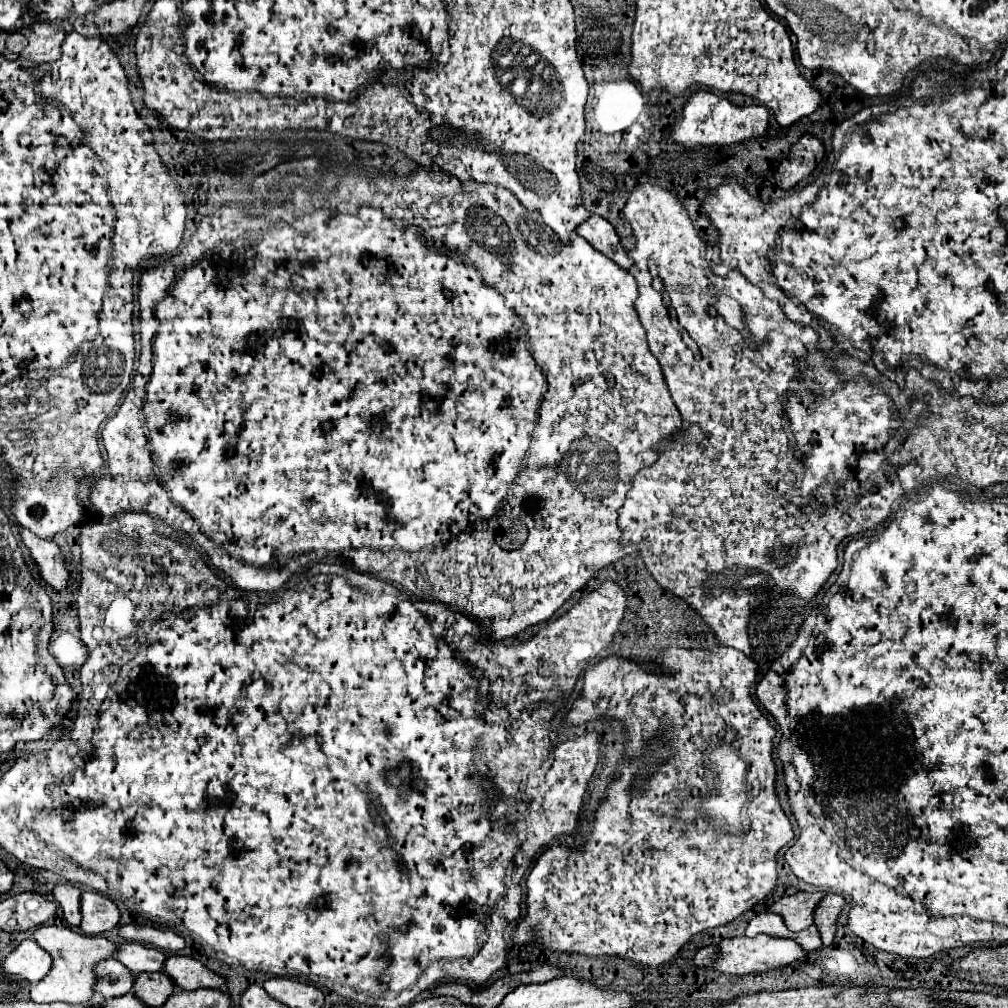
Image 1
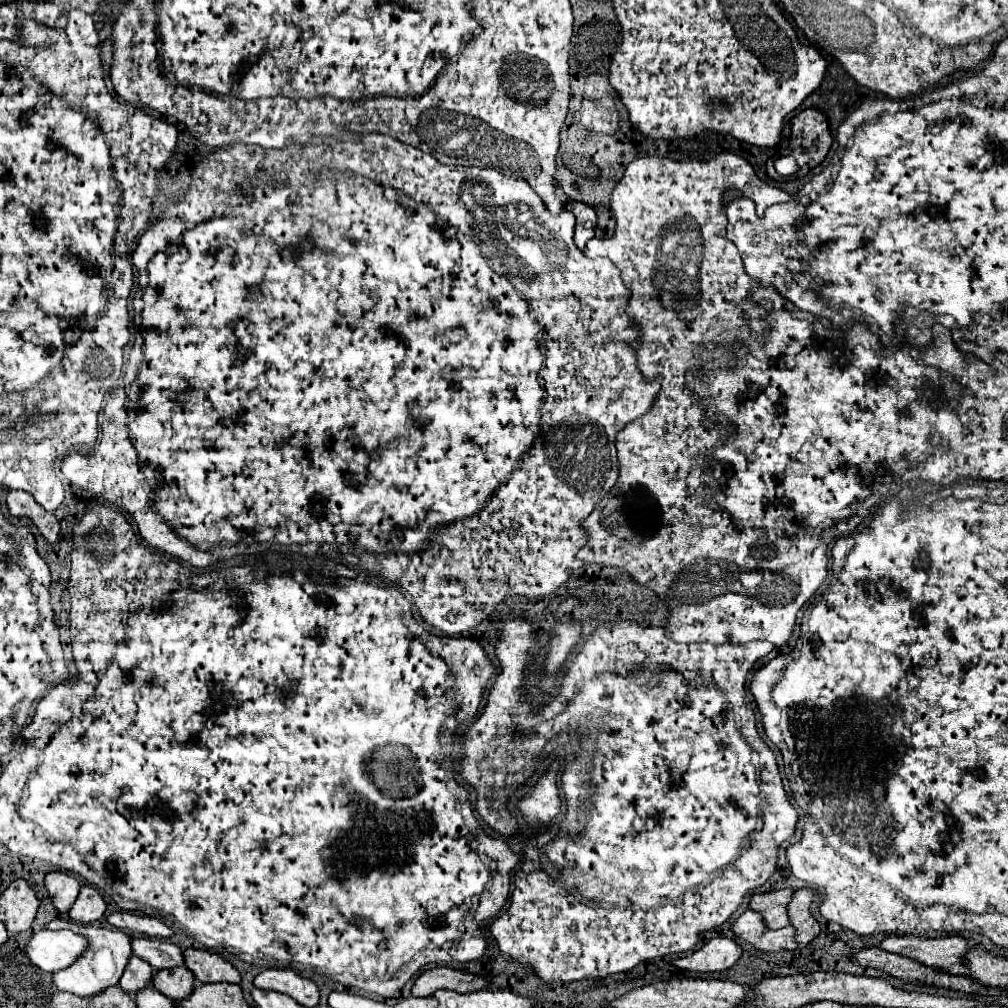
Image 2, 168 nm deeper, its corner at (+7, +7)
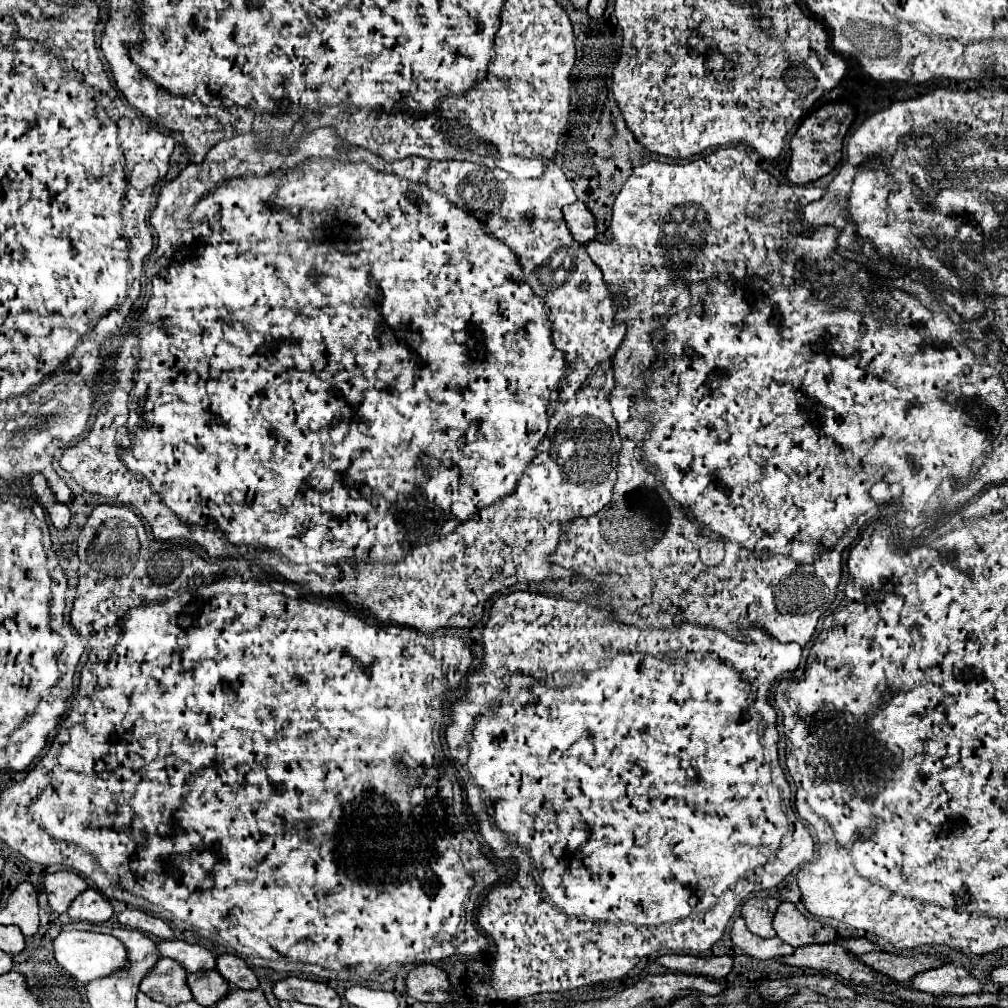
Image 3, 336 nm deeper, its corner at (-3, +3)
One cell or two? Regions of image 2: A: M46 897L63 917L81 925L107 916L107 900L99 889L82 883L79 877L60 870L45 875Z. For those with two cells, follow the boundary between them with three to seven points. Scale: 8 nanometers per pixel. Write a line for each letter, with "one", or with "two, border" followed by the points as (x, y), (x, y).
A: two, border (82, 883), (74, 900), (66, 916)

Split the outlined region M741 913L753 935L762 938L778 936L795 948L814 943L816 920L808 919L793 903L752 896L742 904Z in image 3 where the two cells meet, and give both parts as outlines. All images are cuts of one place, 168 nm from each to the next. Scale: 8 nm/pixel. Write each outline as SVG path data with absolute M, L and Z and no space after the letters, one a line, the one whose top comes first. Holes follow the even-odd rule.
M752 896L742 904L741 917L753 935L762 938L777 937L773 928L773 918L781 901L773 897Z
M789 902L778 904L773 918L773 928L782 941L798 948L814 943L816 920L808 919L798 908Z

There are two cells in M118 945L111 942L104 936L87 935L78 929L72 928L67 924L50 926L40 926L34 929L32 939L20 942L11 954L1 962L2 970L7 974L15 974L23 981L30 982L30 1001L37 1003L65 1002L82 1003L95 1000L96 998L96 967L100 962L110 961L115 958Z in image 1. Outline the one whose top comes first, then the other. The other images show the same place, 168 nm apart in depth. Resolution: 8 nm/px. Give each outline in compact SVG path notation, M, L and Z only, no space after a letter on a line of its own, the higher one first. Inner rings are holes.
M67 924L40 926L34 929L32 939L36 940L53 957L52 970L44 979L30 986L30 1001L37 1003L65 1002L82 1003L96 998L96 967L100 962L115 958L118 945L104 936L87 935Z
M34 939L20 942L11 954L1 962L2 970L15 974L30 986L37 984L52 970L53 957Z

